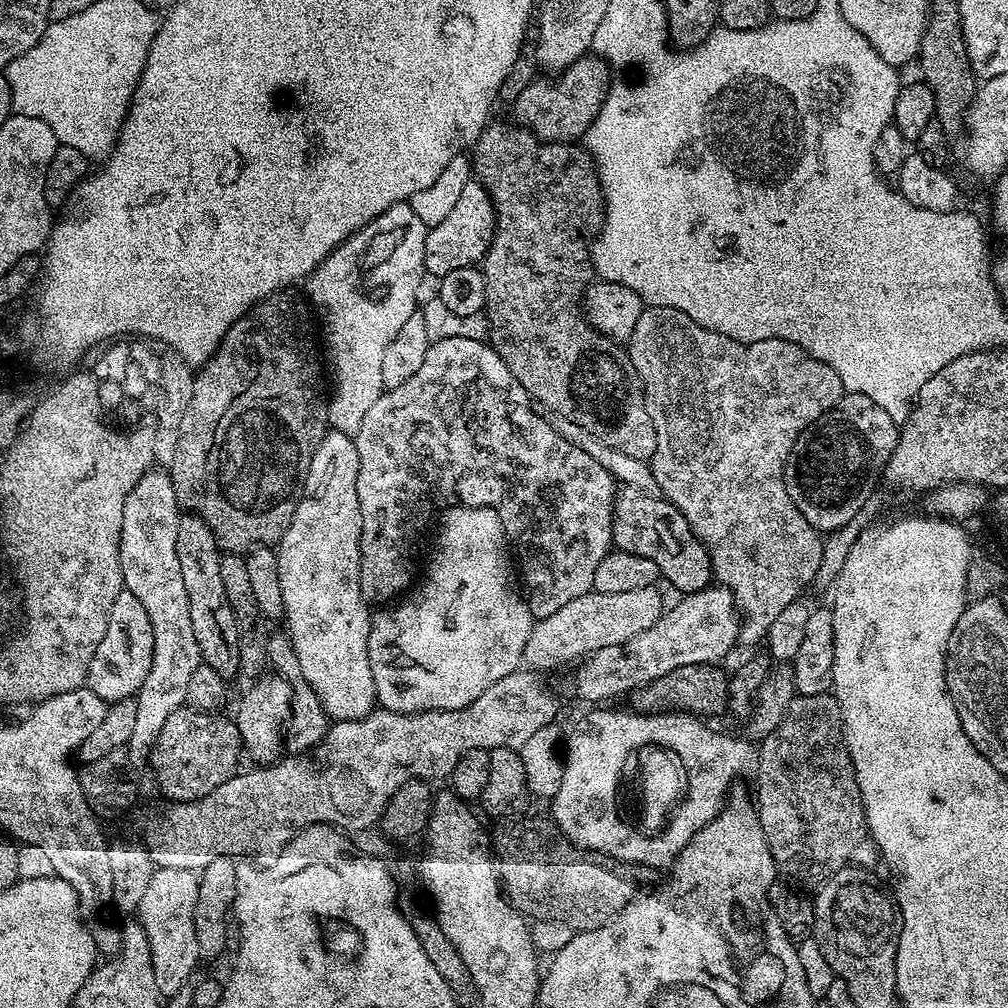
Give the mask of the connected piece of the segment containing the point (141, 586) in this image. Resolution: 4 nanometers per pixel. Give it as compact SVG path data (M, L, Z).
M156 471L144 473L122 506L120 561L124 586L134 598L138 598L138 602L142 602L150 617L150 626L154 626L154 658L146 682L142 682L134 697L138 718L126 745L136 766L151 757L154 742L162 732L162 726L166 726L166 718L170 718L174 710L185 707L186 685L202 662L198 640L194 638L194 626L190 626L190 602L182 582L182 566L176 549L182 509L176 501L171 475L167 471Z

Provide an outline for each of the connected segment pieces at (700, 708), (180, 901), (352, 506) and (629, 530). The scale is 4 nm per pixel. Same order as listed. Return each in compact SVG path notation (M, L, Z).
M695 664L694 666L678 666L678 670L670 670L670 674L662 674L653 684L644 684L630 693L631 711L636 714L687 714L697 718L716 716L728 707L729 673L723 672L720 664Z
M156 868L134 913L146 934L146 942L150 942L154 982L158 982L164 998L185 991L184 983L191 978L196 964L201 963L198 938L194 936L194 902L198 902L199 881L199 875L190 868Z
M329 430L322 438L322 442L310 462L310 470L304 479L304 495L300 497L298 506L294 510L294 518L290 518L290 526L276 548L276 557L278 558L278 582L282 586L282 602L284 603L283 623L288 624L286 634L292 642L292 649L296 655L296 668L298 673L300 672L299 679L310 685L314 690L314 694L318 694L318 698L324 707L324 713L332 722L337 720L361 720L366 718L366 714L375 712L378 707L376 691L374 690L374 674L370 674L370 654L368 653L368 639L370 638L373 613L370 611L368 601L362 598L362 590L360 589L361 538L362 510L358 506L358 450L356 449L356 441L346 434Z
M625 486L617 491L616 501L612 503L612 542L621 552L629 552L630 554L638 554L642 558L650 558L650 562L654 562L654 566L658 566L661 577L663 577L665 581L668 579L669 582L677 588L677 593L687 594L690 592L700 592L702 589L709 587L709 585L713 583L714 577L712 574L712 563L708 557L708 547L696 537L694 530L690 530L690 522L686 522L684 515L682 515L670 501L664 499L658 494L652 495L650 493L644 493L642 490Z

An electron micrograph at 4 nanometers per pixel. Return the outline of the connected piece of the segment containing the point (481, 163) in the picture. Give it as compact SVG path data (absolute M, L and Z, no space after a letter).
M489 123L488 127L484 129L484 133L476 139L474 151L470 156L475 179L479 180L480 185L488 191L488 195L492 198L492 205L496 208L494 238L482 261L482 271L486 278L484 312L488 322L487 343L491 344L494 351L499 354L502 362L506 362L506 366L510 366L510 374L514 374L514 378L518 378L518 382L528 391L529 397L537 405L541 404L541 406L539 405L541 409L549 408L553 412L553 417L568 419L588 431L598 442L605 443L614 450L620 450L623 454L630 455L631 458L651 461L652 455L656 453L656 431L644 401L644 386L640 382L640 375L634 370L634 362L628 357L627 347L608 336L603 336L597 328L593 328L592 323L584 315L582 307L584 293L588 291L589 284L594 280L589 238L595 237L604 222L604 192L600 189L600 175L596 173L596 163L592 160L592 155L588 152L587 147L581 146L579 143L551 144L545 140L539 140L527 128L521 128L519 123L511 123Z

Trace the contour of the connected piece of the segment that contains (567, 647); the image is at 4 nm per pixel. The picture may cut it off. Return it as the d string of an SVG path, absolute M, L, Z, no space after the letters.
M653 586L642 590L626 590L626 594L590 591L582 598L574 598L574 602L550 614L550 618L533 623L530 638L526 638L523 663L532 670L560 668L571 660L587 658L606 646L618 646L634 638L634 634L642 634L642 630L650 630L662 611L658 589Z

